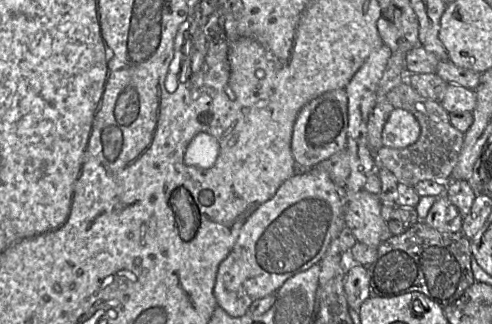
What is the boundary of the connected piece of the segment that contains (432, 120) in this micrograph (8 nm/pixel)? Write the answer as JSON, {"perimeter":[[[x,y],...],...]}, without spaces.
{"perimeter":[[[407,81],[386,94],[387,100],[394,108],[411,112],[420,124],[420,136],[412,145],[393,149],[382,147],[373,153],[376,170],[384,168],[392,172],[399,184],[414,187],[421,181],[447,181],[456,166],[463,145],[464,133],[457,130],[450,122],[450,113],[440,102],[421,96]]]}

